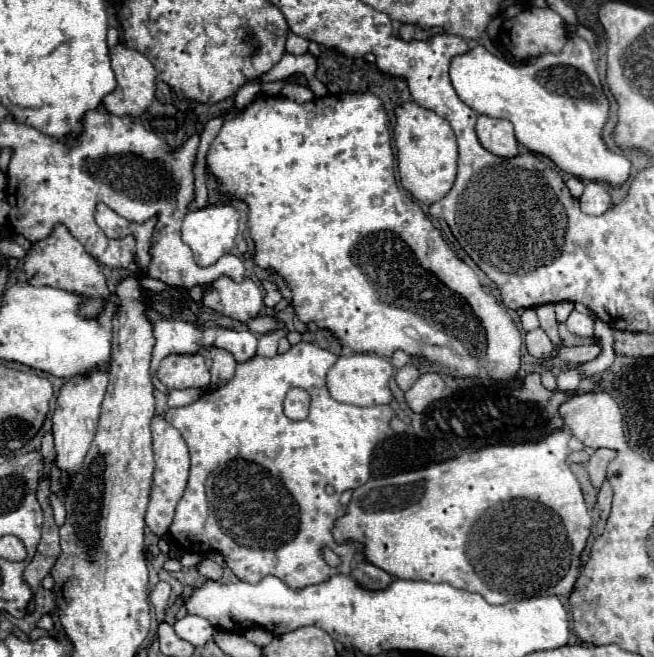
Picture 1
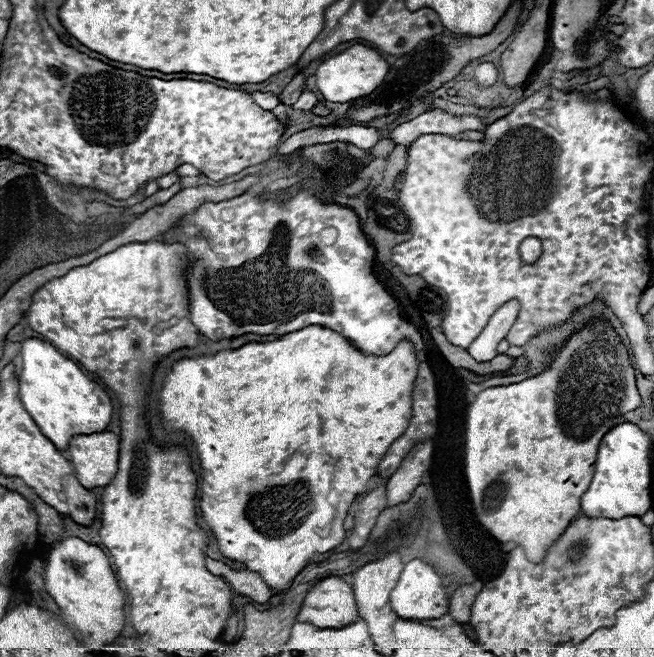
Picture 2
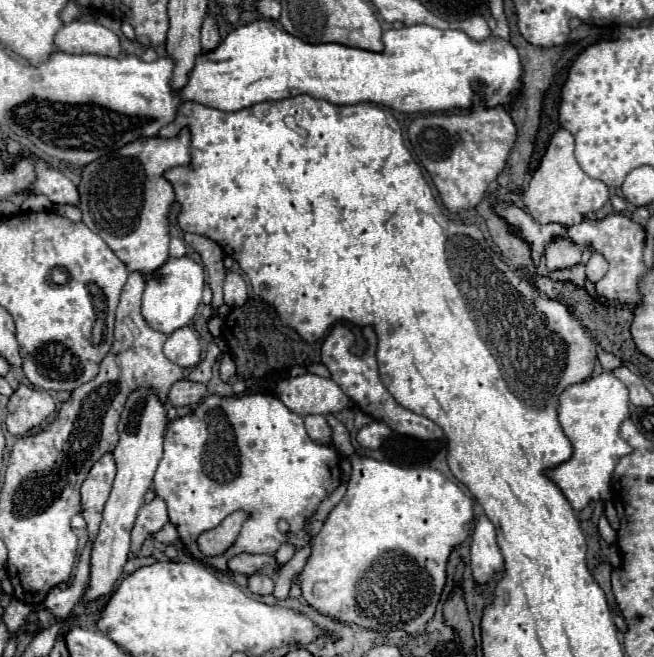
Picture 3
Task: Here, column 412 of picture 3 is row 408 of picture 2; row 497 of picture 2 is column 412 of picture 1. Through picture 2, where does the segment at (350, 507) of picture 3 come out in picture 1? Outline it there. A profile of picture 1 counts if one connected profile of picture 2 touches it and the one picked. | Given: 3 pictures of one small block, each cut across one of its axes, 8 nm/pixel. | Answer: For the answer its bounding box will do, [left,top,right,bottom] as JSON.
[332,428,592,604]

